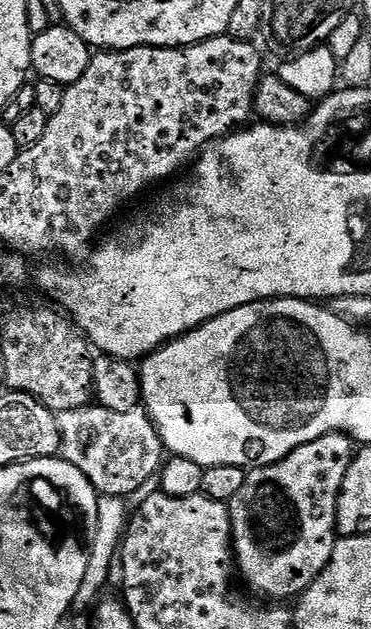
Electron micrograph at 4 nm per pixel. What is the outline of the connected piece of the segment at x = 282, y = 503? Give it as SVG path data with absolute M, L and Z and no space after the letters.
M330 433L321 435L315 441L311 441L299 449L295 449L286 459L280 459L277 463L272 463L266 467L254 467L246 474L245 480L243 481L243 489L239 489L239 493L235 493L235 497L229 500L227 506L233 520L235 559L239 564L240 578L242 575L259 594L270 595L273 599L289 599L292 595L294 595L294 597L300 597L304 595L305 590L316 581L321 570L329 564L333 556L333 547L339 538L337 533L337 502L339 501L339 493L343 485L345 470L351 465L354 454L354 440L350 439L349 436L344 433Z

